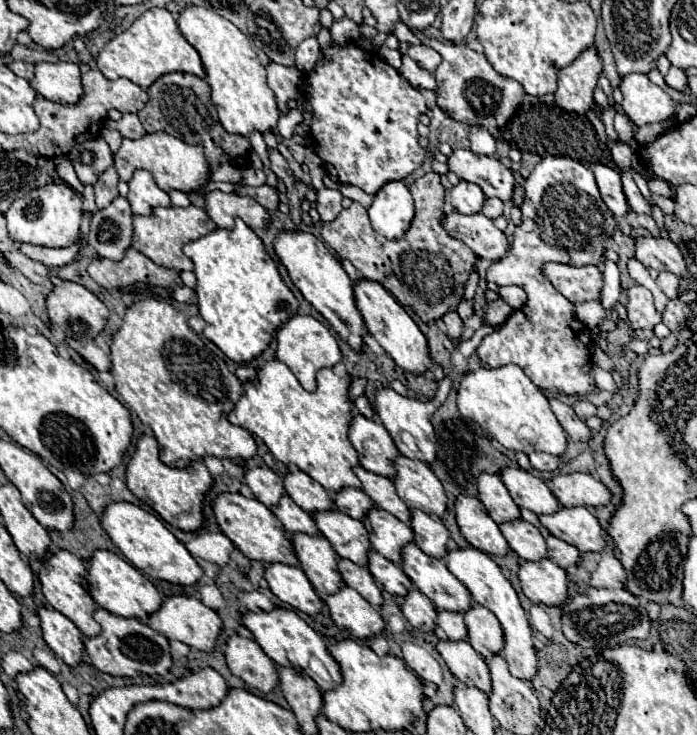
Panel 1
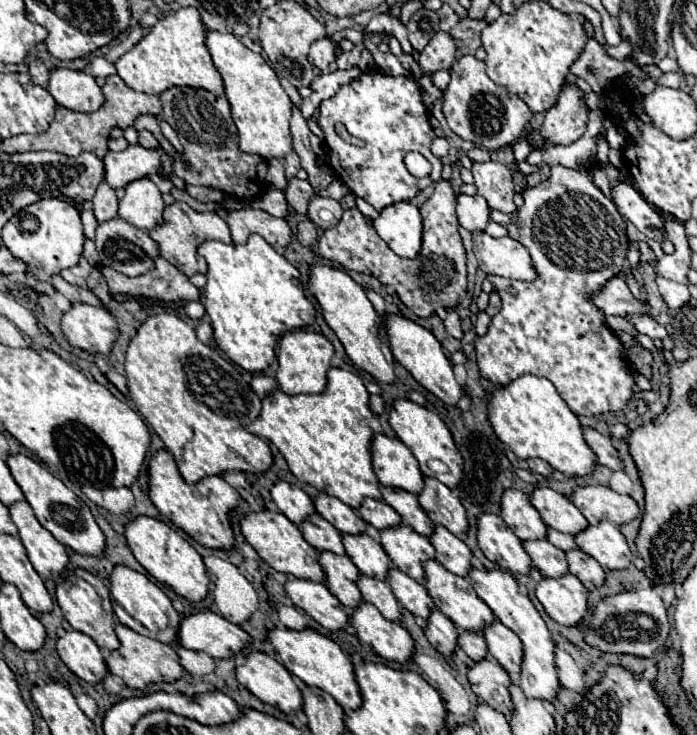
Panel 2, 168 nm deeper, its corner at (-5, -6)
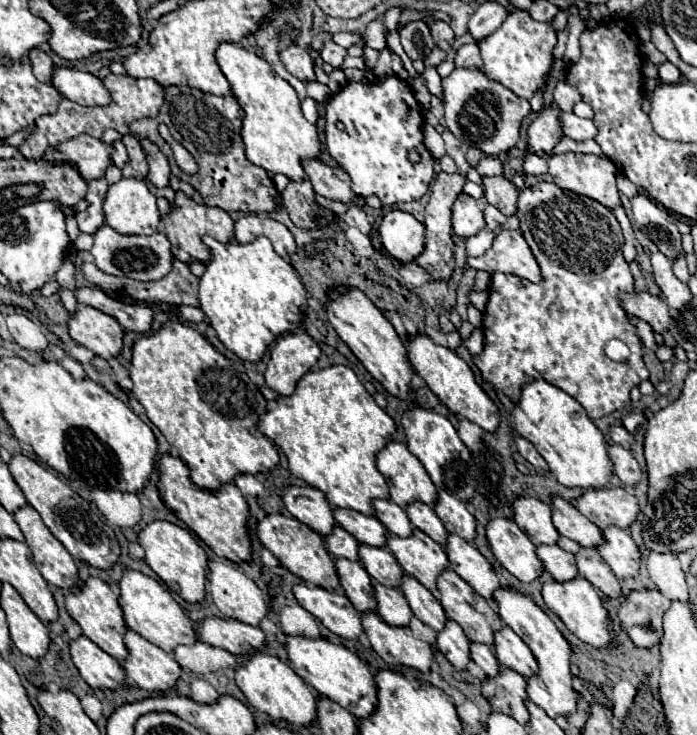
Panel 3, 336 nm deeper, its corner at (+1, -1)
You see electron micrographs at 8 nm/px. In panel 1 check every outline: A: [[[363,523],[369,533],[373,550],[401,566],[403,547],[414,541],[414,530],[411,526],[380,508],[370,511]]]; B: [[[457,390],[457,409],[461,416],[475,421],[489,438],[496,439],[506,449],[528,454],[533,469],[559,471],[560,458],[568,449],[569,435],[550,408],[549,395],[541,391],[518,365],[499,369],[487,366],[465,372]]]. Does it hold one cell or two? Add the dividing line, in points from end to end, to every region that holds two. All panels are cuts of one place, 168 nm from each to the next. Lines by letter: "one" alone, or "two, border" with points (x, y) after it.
A: one
B: two, border (528, 454), (534, 450), (541, 450), (559, 458)

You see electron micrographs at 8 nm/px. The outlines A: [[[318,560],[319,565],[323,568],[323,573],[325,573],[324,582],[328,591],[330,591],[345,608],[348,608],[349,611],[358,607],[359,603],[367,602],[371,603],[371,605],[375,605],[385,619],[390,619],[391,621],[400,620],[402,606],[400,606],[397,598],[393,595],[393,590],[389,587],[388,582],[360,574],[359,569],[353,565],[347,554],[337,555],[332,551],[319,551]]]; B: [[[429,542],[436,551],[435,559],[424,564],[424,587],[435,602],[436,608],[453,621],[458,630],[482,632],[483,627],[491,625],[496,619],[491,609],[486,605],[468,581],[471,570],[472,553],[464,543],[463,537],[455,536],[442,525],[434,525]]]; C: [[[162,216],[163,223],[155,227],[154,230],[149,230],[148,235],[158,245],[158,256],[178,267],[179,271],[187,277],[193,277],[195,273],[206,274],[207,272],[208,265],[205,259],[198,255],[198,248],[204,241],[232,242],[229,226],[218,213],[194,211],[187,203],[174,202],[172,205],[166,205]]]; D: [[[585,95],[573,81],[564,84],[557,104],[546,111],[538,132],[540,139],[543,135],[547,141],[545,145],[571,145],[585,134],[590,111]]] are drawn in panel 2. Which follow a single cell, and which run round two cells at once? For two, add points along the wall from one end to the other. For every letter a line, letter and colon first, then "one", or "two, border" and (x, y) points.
A: two, border (360, 574), (356, 580), (356, 587), (362, 601)
B: two, border (434, 559), (438, 560), (452, 572), (467, 578)
C: one
D: one

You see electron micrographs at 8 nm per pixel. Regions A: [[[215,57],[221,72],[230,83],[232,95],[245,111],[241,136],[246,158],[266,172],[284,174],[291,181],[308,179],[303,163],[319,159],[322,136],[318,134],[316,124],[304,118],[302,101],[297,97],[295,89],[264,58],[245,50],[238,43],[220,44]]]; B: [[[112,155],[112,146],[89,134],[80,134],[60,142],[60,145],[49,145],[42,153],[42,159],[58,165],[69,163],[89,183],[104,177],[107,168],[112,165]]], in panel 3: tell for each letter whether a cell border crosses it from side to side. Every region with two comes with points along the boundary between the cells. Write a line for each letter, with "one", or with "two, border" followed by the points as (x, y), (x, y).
A: one
B: one

